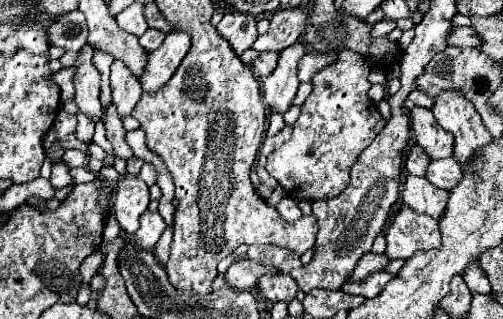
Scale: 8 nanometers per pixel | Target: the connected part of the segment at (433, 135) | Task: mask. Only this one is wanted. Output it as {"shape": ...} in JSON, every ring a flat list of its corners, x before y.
{"shape":[[416,106,410,114,412,114,412,130,416,136,416,144,424,148,424,152,432,160,452,156,454,138,452,134,448,134,444,128,438,126,434,114,420,106]]}

